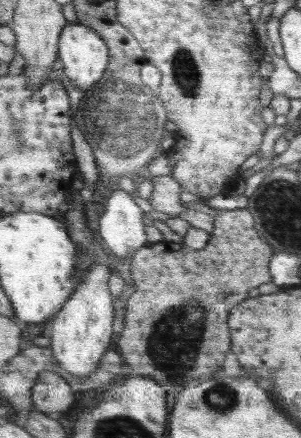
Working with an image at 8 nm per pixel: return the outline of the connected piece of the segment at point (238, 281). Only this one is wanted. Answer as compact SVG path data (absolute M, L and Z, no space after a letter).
M249 210L218 211L213 233L201 250L164 240L146 244L133 253L129 269L135 292L126 302L125 328L117 340L118 352L133 369L133 374L149 376L159 384L171 382L182 391L197 386L212 373L218 373L231 344L227 322L229 311L248 297L249 290L272 282L270 270L274 253L257 234Z

